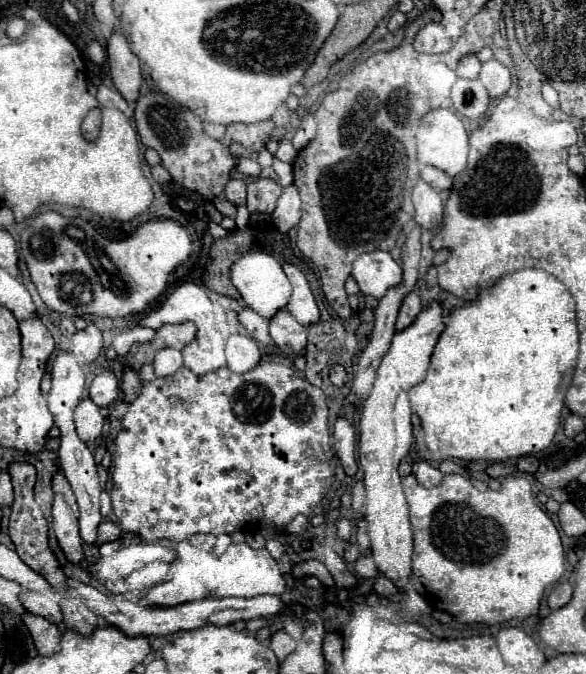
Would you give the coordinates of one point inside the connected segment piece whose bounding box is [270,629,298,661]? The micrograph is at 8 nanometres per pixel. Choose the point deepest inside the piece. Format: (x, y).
(281, 643)

